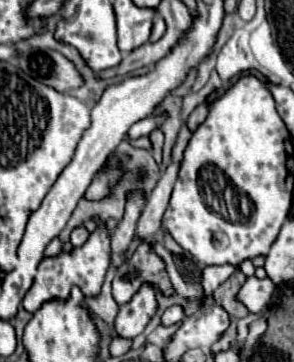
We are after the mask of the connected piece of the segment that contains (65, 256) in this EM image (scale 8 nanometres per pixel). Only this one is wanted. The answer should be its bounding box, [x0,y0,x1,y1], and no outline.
[23,222,111,314]

